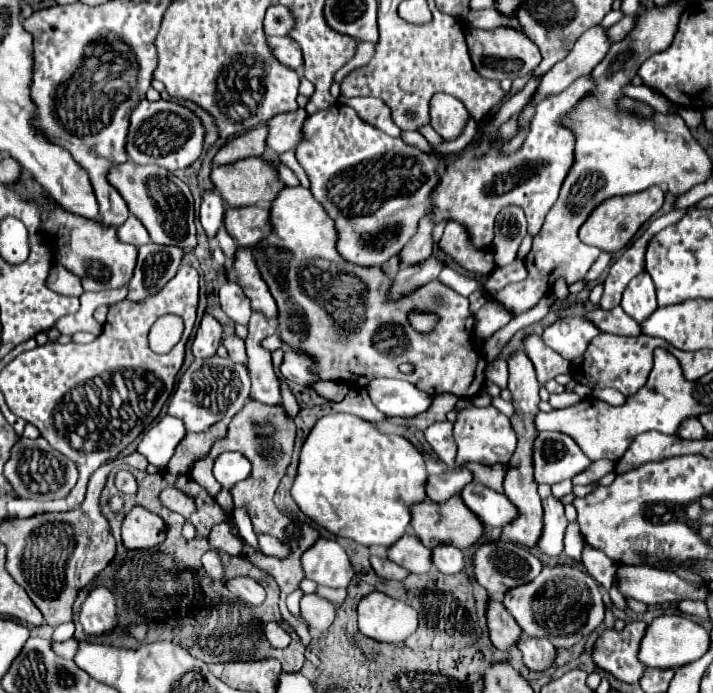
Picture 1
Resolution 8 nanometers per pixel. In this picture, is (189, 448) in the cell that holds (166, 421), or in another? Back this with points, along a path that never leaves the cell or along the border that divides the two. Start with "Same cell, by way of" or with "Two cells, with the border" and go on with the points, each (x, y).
Two cells, with the border (165, 472), (167, 466), (169, 465), (170, 459), (173, 457), (173, 454), (177, 449), (177, 446), (183, 441), (183, 438), (185, 438), (188, 432)

